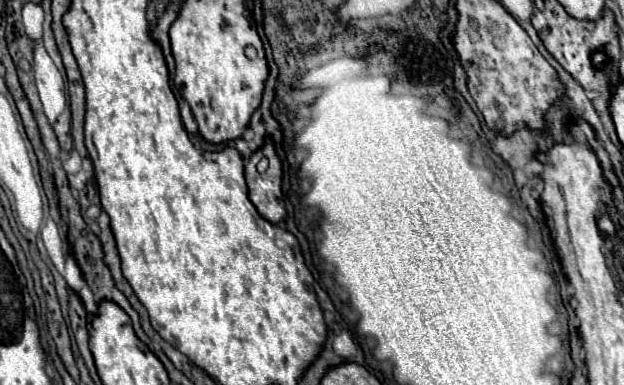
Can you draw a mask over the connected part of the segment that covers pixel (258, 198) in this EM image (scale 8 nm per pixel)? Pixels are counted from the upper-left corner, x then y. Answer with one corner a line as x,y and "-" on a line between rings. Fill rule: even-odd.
271,140
265,142
249,160
245,160
245,178
249,186
249,198
259,214
271,224
279,224
285,218
285,206
281,198
281,162
273,150
-
267,158
269,166
265,172
257,170
257,164

